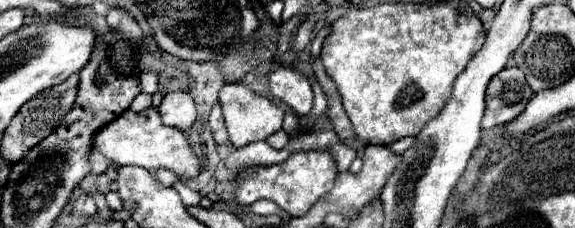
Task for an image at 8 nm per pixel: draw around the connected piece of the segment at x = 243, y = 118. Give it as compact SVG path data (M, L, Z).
M226 83L222 87L222 91L220 91L220 105L222 105L222 111L224 111L230 141L234 143L234 147L244 147L244 145L252 143L252 141L266 139L268 135L282 129L284 111L278 105L274 105L270 99L258 97L244 83Z

